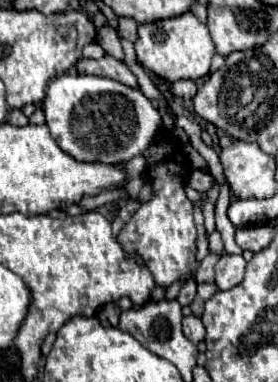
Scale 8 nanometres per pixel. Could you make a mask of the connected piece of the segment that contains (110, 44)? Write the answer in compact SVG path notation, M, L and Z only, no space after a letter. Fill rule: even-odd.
M107 28L107 30L99 30L99 34L97 34L97 42L107 50L107 54L111 54L111 56L123 60L123 48L121 48L121 44L119 44L117 34L115 34L111 28Z

